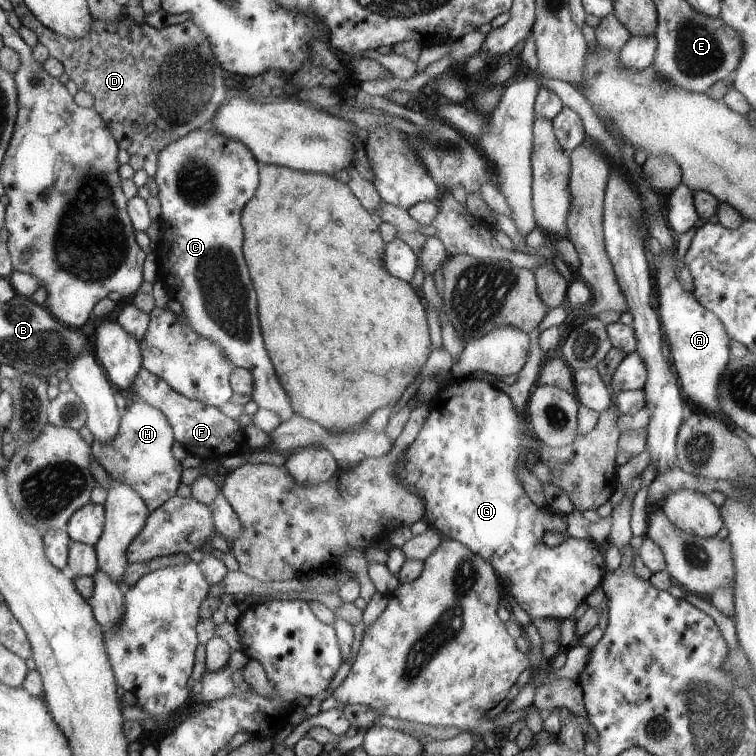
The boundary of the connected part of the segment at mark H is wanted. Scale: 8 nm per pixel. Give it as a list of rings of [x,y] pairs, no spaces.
[[[139,400],[125,410],[113,442],[102,445],[94,441],[93,456],[112,479],[134,488],[150,512],[156,511],[177,494],[182,484],[183,467],[172,454],[175,435],[164,414],[156,407]]]

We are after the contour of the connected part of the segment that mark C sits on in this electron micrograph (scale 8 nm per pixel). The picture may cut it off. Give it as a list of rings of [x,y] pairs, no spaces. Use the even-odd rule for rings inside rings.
[[[209,127],[191,131],[157,154],[157,172],[154,178],[162,207],[159,221],[163,236],[160,244],[164,256],[168,258],[160,262],[158,280],[169,296],[182,305],[183,316],[192,325],[194,332],[207,340],[216,341],[234,366],[247,369],[252,374],[254,392],[251,398],[258,407],[276,412],[284,422],[290,421],[296,412],[288,394],[282,389],[264,348],[256,314],[256,292],[242,256],[240,212],[258,188],[260,168],[260,162],[241,141],[229,140],[228,137],[221,136],[217,129]]]

